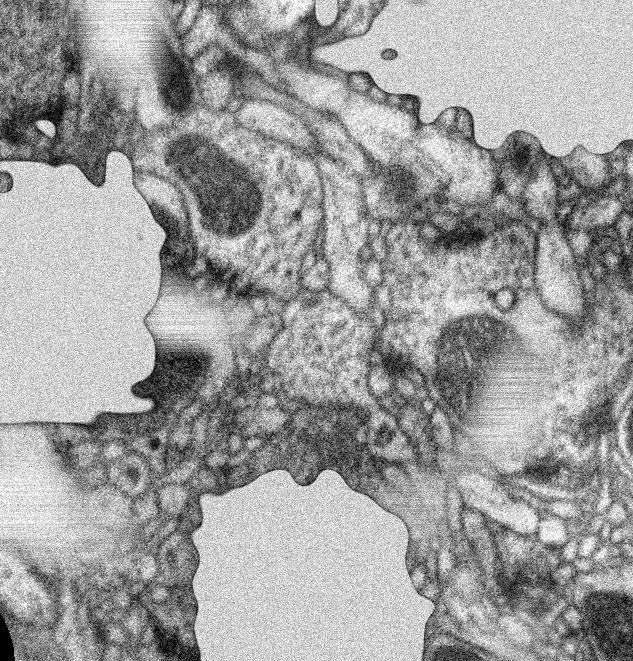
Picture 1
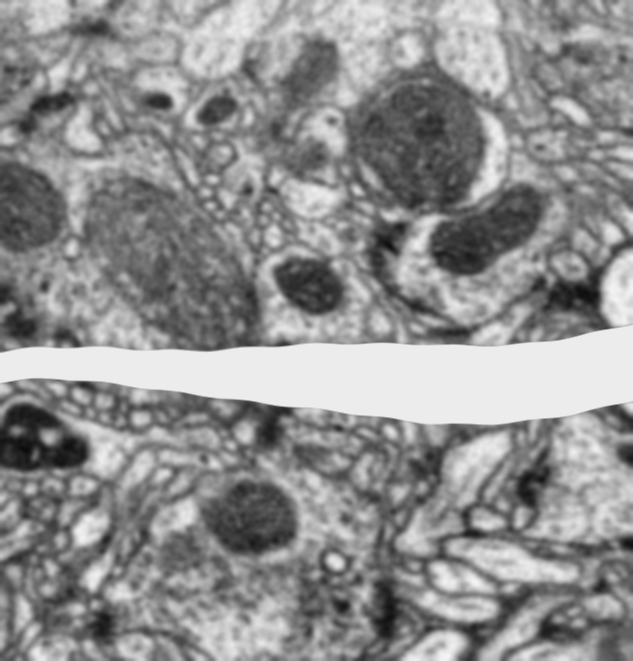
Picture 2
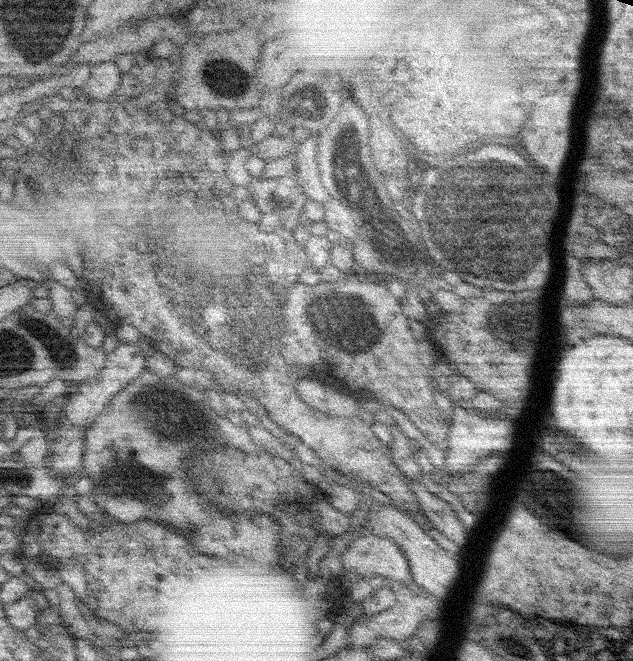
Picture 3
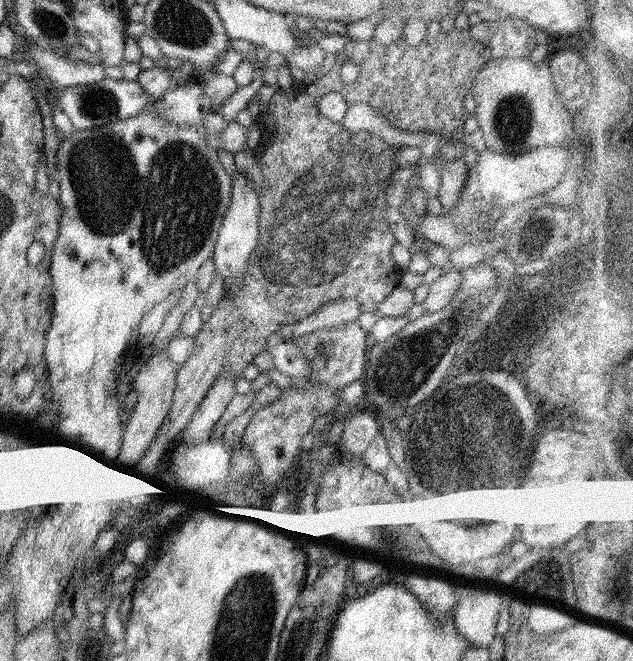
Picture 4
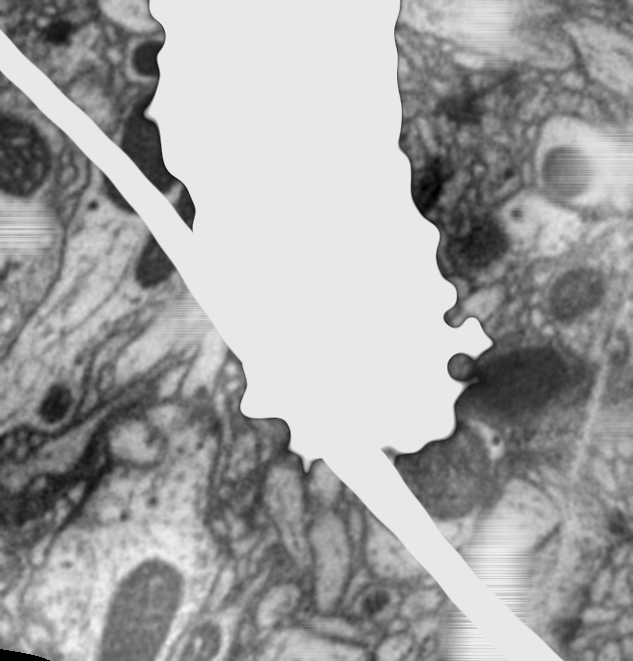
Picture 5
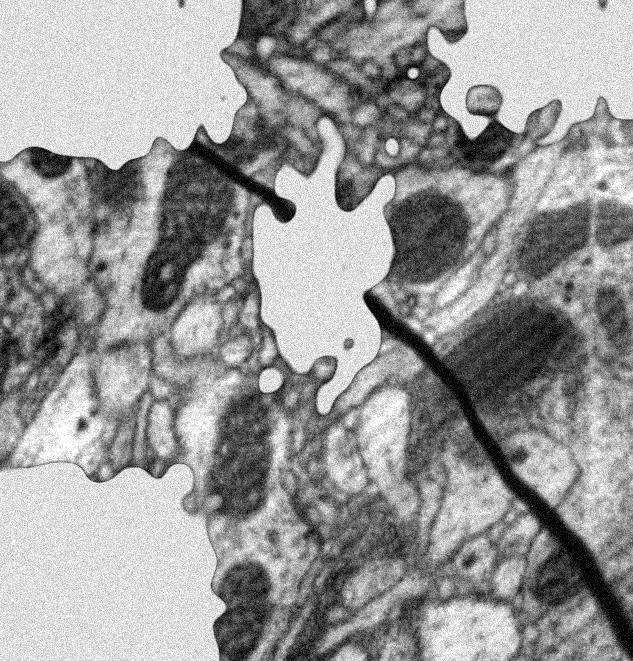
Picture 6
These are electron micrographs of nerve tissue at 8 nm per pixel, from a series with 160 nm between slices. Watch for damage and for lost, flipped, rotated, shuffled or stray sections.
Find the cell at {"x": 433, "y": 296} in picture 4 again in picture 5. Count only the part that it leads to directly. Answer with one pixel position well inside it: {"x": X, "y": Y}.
{"x": 476, "y": 310}

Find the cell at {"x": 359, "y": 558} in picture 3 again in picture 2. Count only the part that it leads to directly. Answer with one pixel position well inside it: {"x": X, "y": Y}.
{"x": 466, "y": 464}

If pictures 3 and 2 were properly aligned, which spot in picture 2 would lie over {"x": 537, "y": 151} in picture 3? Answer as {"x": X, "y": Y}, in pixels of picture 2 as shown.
{"x": 447, "y": 64}

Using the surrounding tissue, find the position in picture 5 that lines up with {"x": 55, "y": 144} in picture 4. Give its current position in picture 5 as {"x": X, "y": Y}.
{"x": 122, "y": 93}

